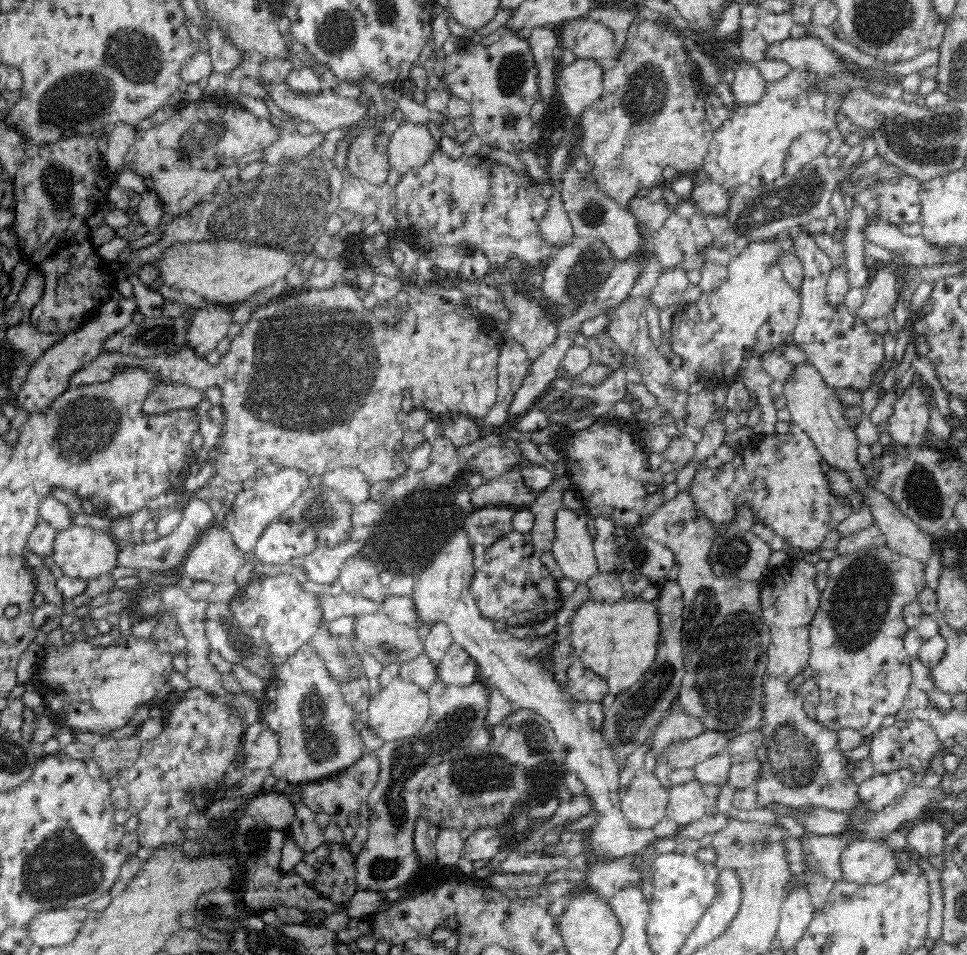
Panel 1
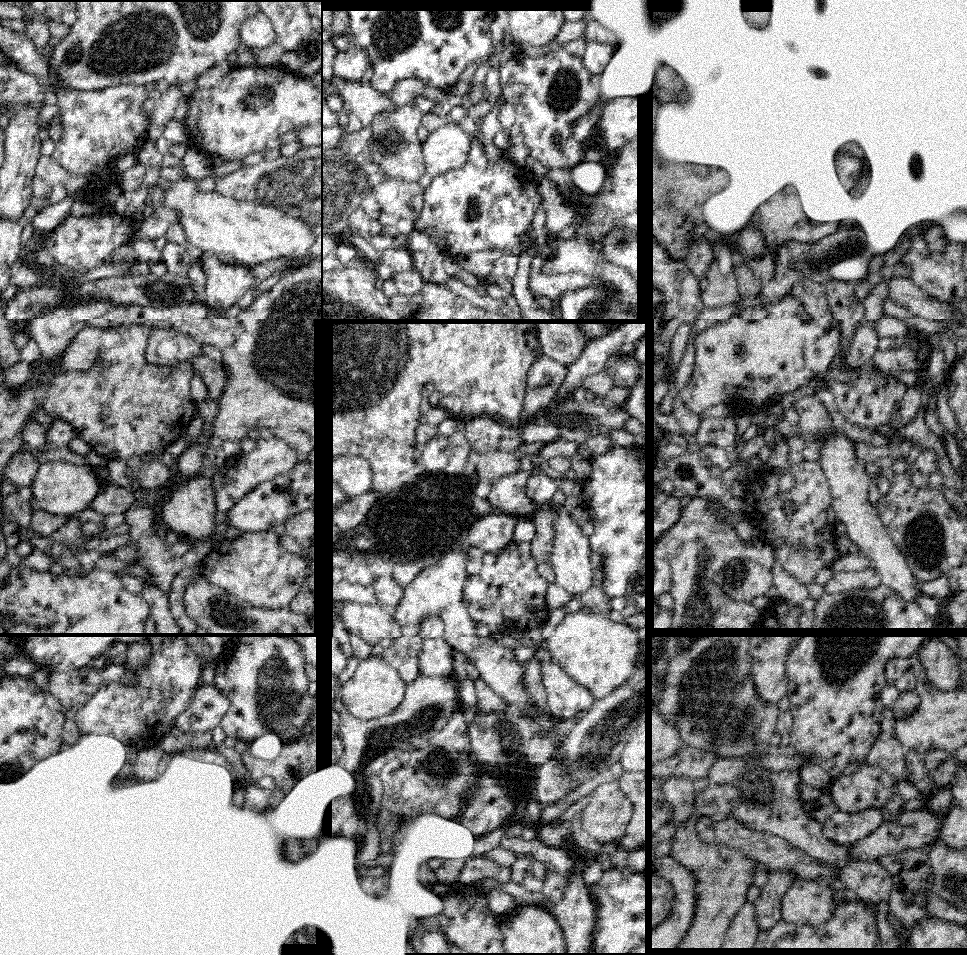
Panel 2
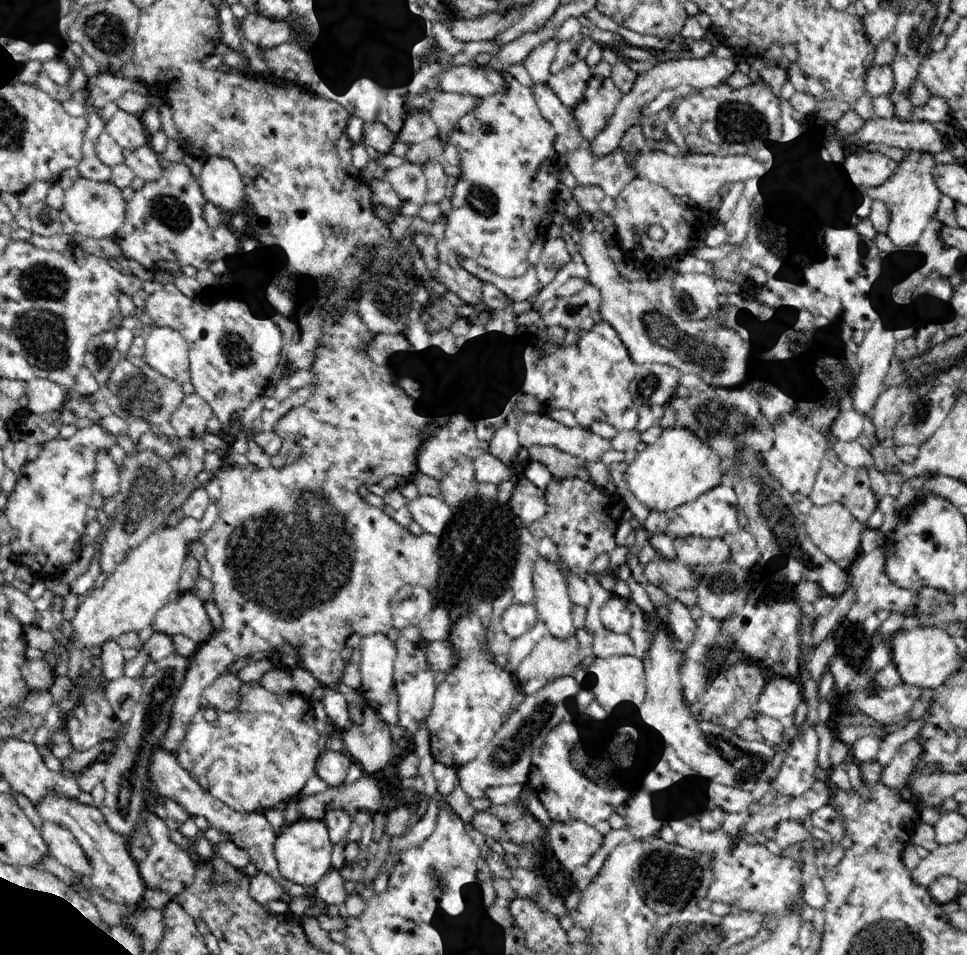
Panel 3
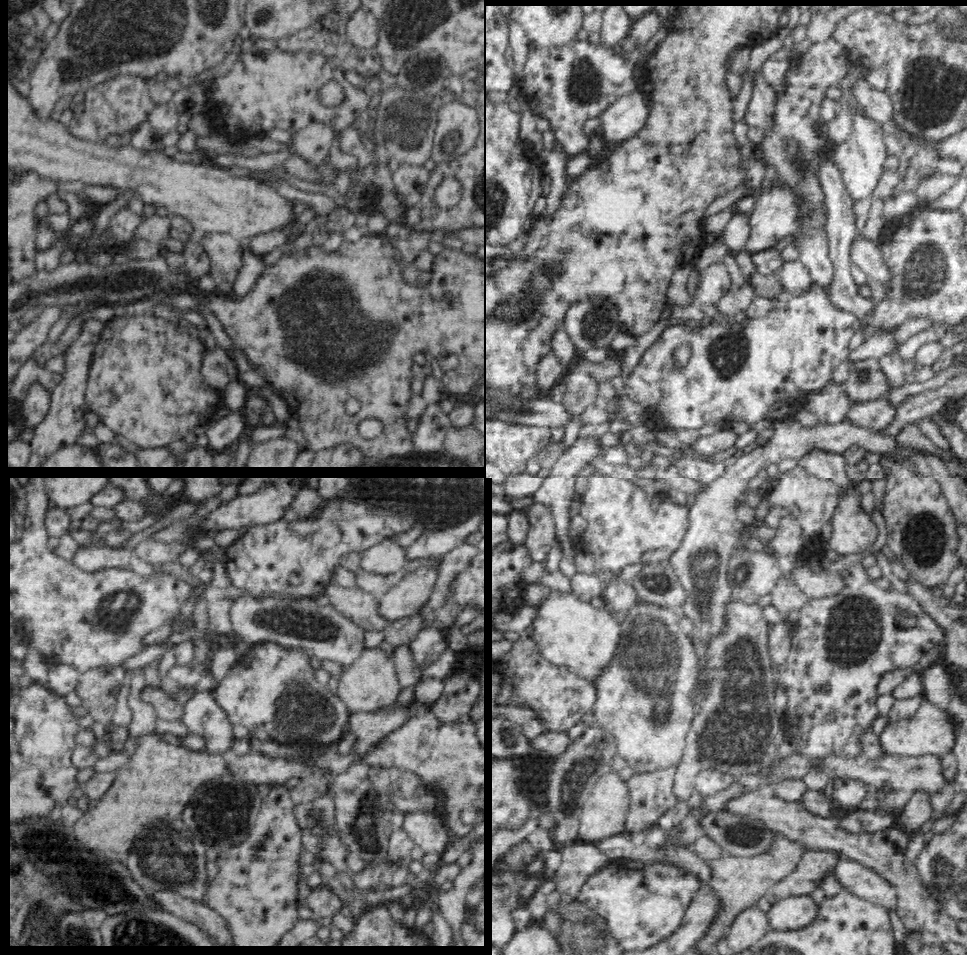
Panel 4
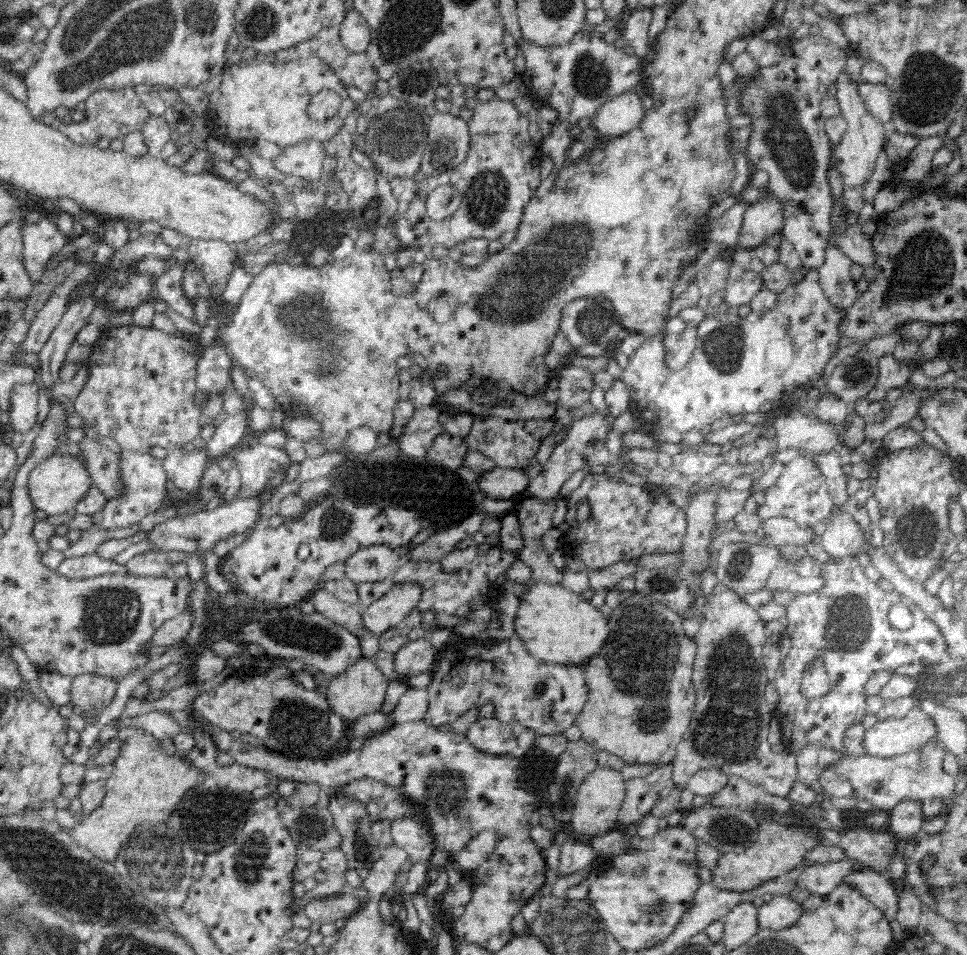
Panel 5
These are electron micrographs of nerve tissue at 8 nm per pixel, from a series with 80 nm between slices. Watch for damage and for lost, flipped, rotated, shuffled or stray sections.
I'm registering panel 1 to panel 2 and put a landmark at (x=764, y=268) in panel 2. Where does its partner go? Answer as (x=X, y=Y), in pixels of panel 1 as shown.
(x=722, y=220)

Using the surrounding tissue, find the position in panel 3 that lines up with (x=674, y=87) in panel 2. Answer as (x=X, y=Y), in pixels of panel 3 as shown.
(x=210, y=132)

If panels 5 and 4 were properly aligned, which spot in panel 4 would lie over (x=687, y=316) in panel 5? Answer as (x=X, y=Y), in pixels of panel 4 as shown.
(x=689, y=322)

